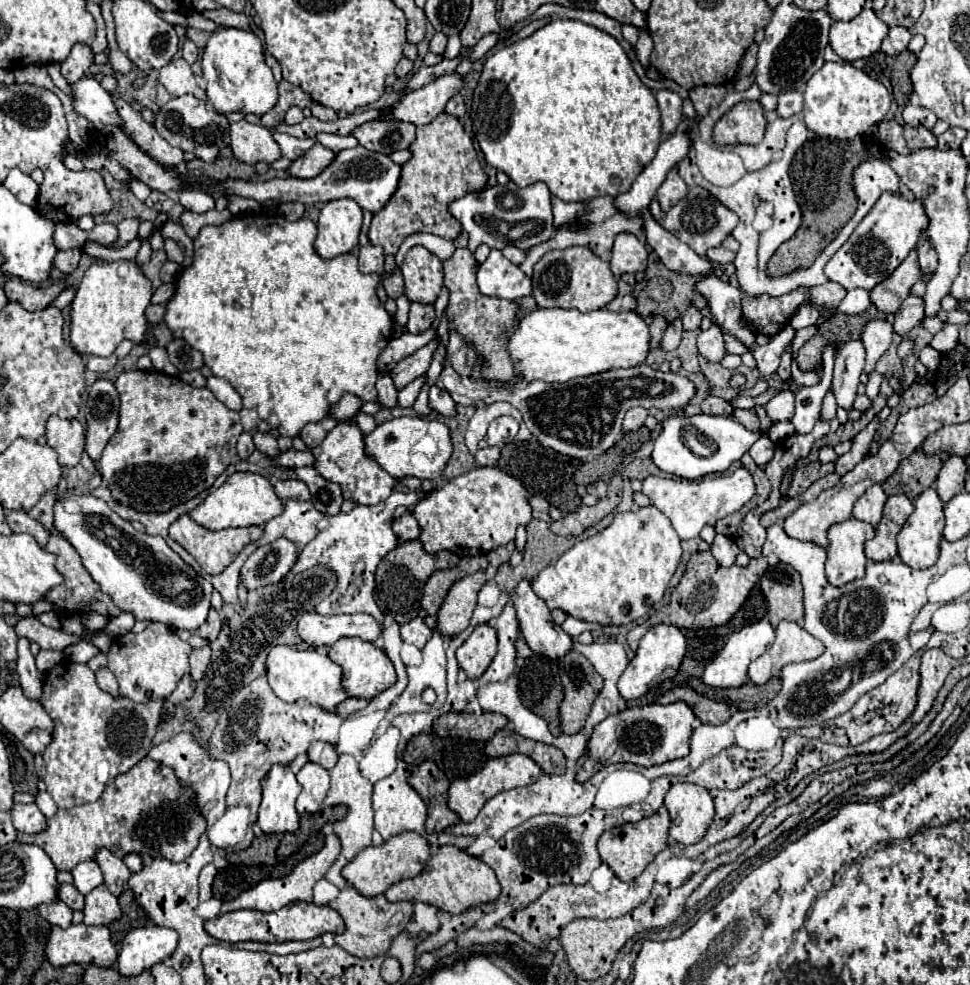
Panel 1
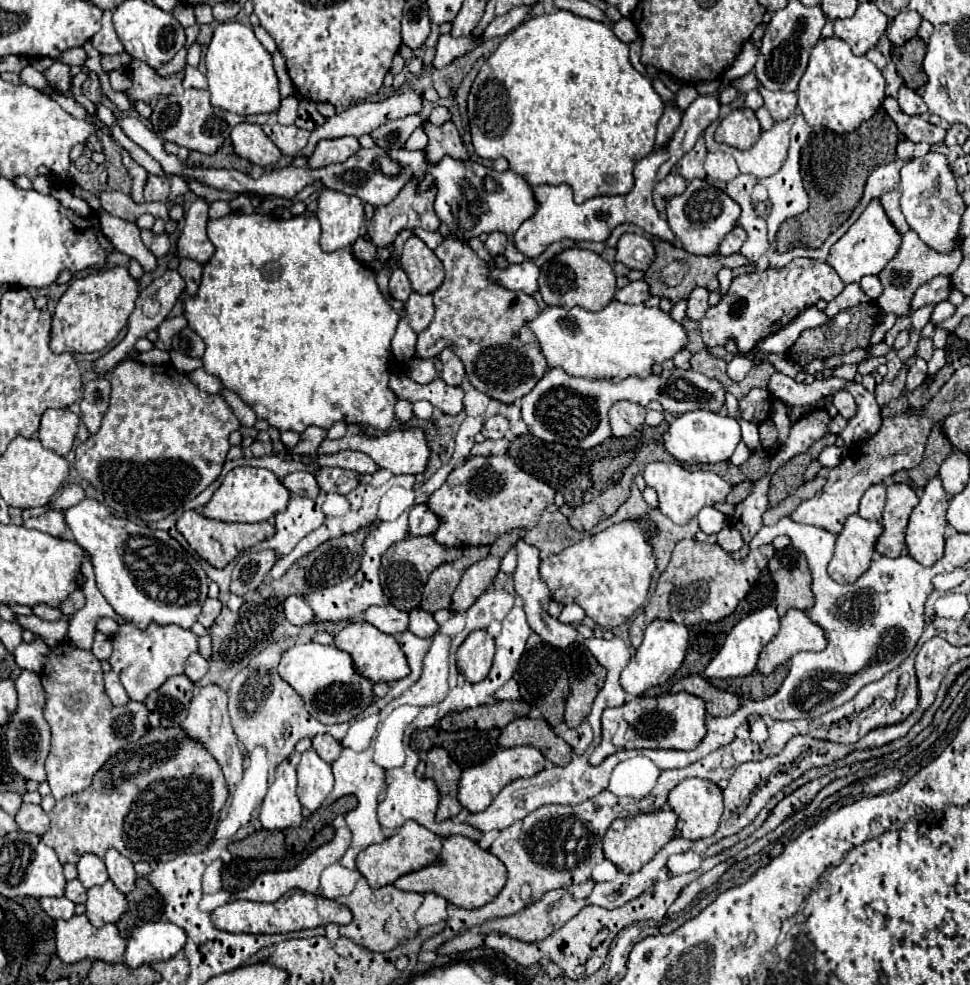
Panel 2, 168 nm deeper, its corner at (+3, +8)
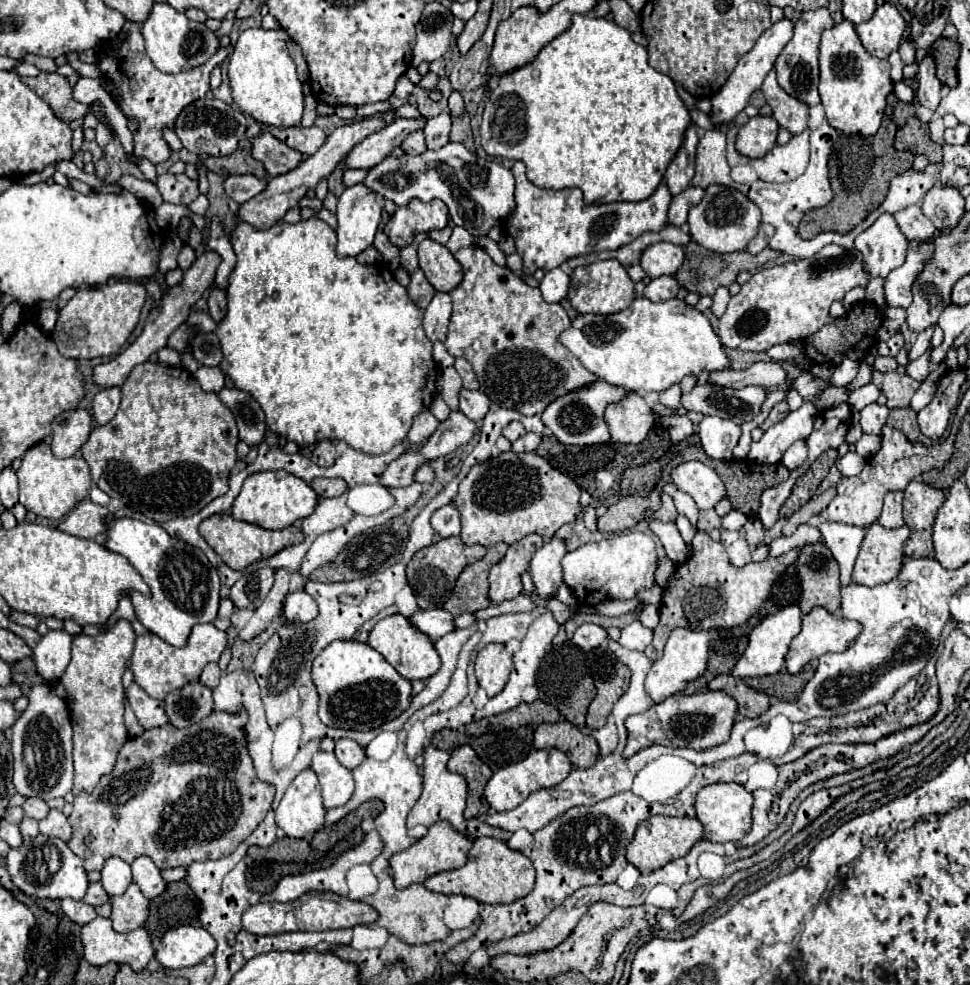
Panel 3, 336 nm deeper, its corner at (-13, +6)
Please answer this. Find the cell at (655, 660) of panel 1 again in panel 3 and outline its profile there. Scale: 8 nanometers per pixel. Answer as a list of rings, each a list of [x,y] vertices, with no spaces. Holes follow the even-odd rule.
[[[674,628],[672,634],[668,636],[668,642],[664,646],[662,658],[658,658],[648,676],[646,676],[646,694],[654,702],[662,702],[664,698],[680,692],[686,688],[688,682],[696,680],[704,670],[706,670],[706,660],[708,660],[708,642],[710,636],[706,630],[688,630],[688,628]]]

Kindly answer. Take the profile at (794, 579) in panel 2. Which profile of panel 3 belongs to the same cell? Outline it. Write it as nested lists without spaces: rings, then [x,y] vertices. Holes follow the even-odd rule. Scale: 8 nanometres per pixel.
[[[820,542],[806,544],[804,548],[800,548],[796,568],[802,584],[802,598],[800,598],[802,614],[808,614],[816,606],[826,608],[832,614],[838,612],[840,580],[838,580],[838,566],[830,550]]]

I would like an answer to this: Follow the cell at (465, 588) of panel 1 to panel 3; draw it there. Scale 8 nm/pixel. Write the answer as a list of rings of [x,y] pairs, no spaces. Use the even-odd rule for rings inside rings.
[[[528,534],[516,544],[512,544],[506,552],[506,556],[490,568],[488,582],[488,598],[492,604],[502,604],[504,600],[512,600],[522,592],[520,574],[528,570],[528,562],[534,556],[534,552],[544,544],[542,536]]]

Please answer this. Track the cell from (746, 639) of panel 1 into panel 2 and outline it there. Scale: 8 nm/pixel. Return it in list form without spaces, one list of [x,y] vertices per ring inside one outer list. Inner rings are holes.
[[[766,606],[758,612],[748,614],[746,618],[742,618],[726,636],[726,642],[722,646],[722,650],[716,654],[716,658],[706,666],[704,676],[706,678],[736,678],[736,676],[748,676],[756,670],[756,662],[758,662],[758,654],[760,650],[776,636],[776,632],[780,630],[780,618],[774,606]]]

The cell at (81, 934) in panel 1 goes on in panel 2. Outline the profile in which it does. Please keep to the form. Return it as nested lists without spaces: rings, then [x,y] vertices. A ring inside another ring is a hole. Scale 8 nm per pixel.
[[[82,914],[56,922],[56,948],[58,958],[66,964],[74,964],[84,958],[120,962],[124,956],[126,940],[118,934],[114,924],[94,928]]]

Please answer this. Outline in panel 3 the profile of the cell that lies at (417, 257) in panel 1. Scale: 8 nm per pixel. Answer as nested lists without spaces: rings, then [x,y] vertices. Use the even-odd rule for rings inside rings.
[[[426,238],[418,246],[418,256],[420,268],[438,292],[452,292],[462,282],[462,266],[446,246]]]

